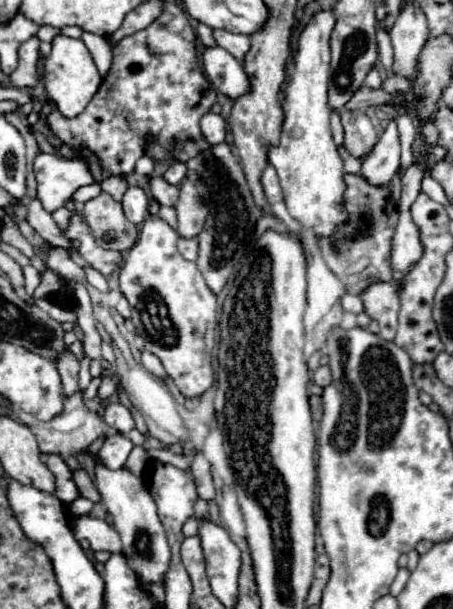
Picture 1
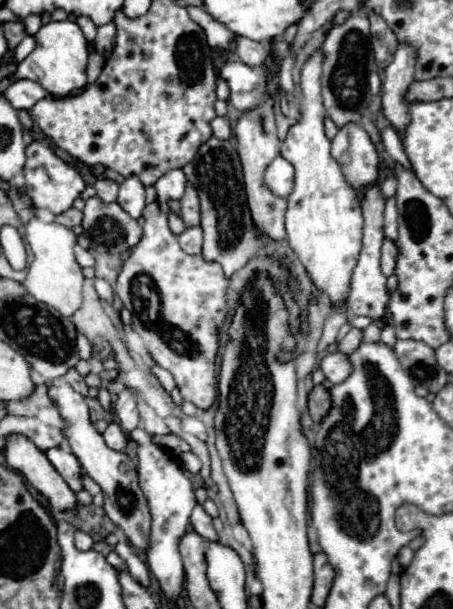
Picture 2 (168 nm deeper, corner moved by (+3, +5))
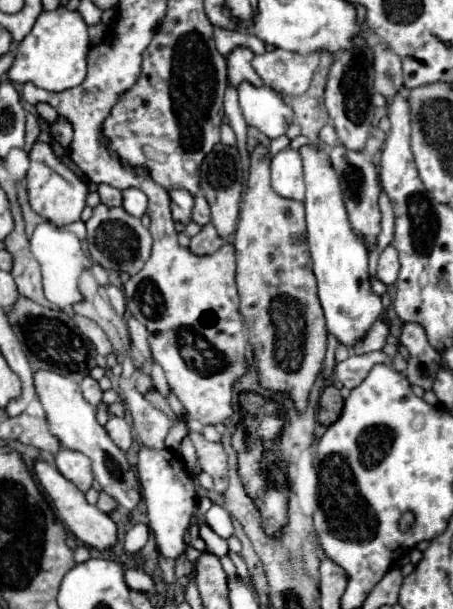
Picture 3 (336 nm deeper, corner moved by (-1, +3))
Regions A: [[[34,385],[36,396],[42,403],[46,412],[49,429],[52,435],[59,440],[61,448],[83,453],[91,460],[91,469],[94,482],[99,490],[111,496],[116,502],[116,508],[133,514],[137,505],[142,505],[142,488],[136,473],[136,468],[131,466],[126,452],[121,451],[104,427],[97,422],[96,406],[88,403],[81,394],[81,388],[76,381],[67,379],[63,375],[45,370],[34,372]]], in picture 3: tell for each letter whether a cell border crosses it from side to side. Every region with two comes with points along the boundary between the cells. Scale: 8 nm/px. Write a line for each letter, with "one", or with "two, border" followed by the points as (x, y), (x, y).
A: one

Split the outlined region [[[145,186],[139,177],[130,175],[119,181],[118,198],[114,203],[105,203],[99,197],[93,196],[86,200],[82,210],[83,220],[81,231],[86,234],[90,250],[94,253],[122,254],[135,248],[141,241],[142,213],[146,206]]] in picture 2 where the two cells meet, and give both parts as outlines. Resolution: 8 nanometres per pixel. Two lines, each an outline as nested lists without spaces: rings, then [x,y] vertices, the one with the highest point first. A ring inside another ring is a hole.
[[[130,175],[119,181],[117,204],[129,213],[130,217],[141,221],[142,213],[146,206],[145,186],[141,183],[139,177]]]
[[[93,196],[86,200],[82,210],[83,220],[81,231],[86,234],[90,250],[94,253],[122,254],[135,248],[143,236],[141,221],[130,217],[117,202],[105,203],[99,197]]]

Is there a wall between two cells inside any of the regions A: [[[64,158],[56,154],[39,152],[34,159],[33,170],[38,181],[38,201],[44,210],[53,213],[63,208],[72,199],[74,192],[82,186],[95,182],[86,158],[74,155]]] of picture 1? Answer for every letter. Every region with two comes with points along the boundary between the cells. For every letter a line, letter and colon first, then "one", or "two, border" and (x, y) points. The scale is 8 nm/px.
A: one

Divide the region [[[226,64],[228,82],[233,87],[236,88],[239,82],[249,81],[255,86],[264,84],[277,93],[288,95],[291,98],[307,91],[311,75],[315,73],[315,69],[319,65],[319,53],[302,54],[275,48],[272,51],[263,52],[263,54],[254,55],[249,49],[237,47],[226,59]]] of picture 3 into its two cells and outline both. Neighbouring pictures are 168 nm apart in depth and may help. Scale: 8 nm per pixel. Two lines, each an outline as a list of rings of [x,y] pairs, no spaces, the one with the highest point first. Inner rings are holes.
[[[237,47],[231,52],[227,64],[227,78],[228,82],[237,87],[239,82],[249,81],[252,85],[260,86],[263,84],[263,80],[257,75],[255,69],[251,65],[252,57],[254,53],[251,50],[244,47]]]
[[[275,48],[254,55],[251,65],[266,87],[291,98],[307,91],[311,75],[319,65],[319,53],[302,54]]]

